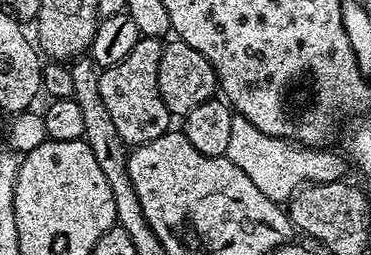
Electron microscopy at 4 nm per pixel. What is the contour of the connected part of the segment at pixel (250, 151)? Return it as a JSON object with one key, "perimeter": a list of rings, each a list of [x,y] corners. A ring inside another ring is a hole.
{"perimeter":[[[234,114],[231,140],[228,142],[226,157],[236,164],[259,187],[268,198],[284,203],[290,200],[303,185],[311,183],[332,183],[347,176],[348,161],[341,152],[332,153],[328,147],[307,147],[279,137],[265,135],[243,116]]]}

